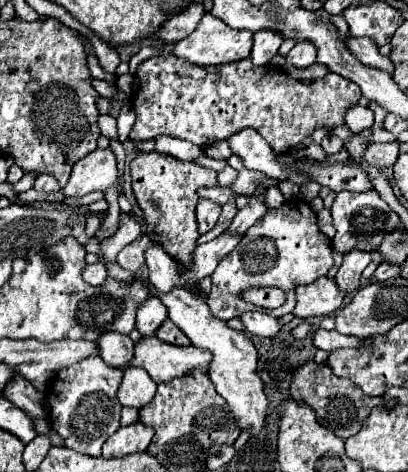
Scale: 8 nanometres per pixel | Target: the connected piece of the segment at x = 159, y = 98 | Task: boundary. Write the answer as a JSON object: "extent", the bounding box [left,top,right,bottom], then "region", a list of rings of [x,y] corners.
{"extent":[130,56,362,154],"region":[[[176,56],[150,58],[138,66],[136,76],[140,78],[140,90],[136,90],[132,98],[134,110],[138,114],[130,132],[130,140],[134,144],[166,134],[206,148],[218,140],[226,140],[236,130],[250,126],[264,136],[276,154],[286,154],[302,140],[310,138],[316,128],[328,128],[332,132],[336,126],[344,126],[346,112],[358,106],[362,96],[360,88],[340,74],[328,74],[326,78],[320,78],[312,84],[300,84],[300,80],[294,80],[281,68],[272,66],[272,70],[268,70],[266,66],[254,66],[250,58],[232,62],[228,66],[192,66],[190,62],[180,62]]]}

